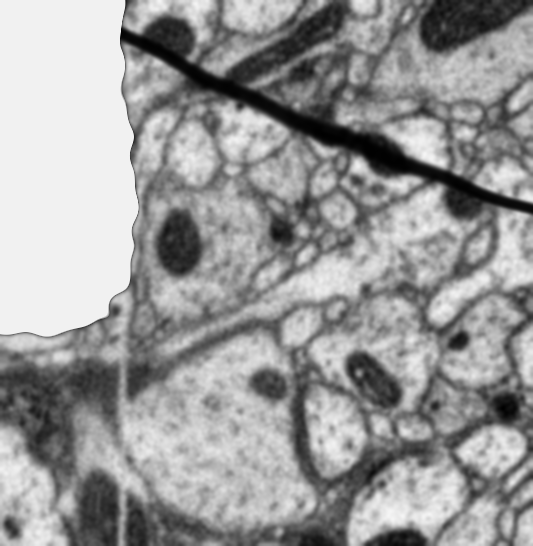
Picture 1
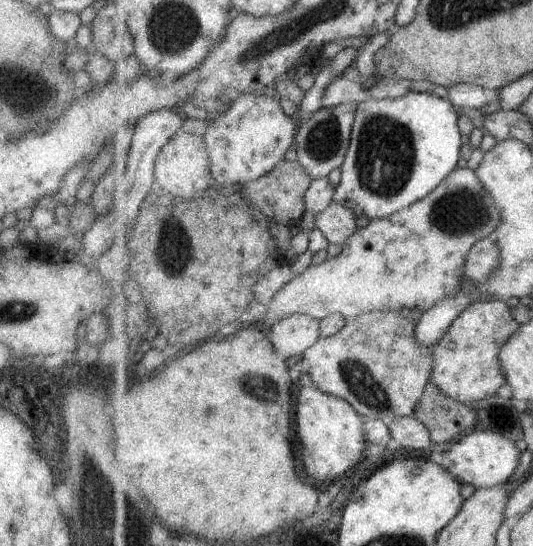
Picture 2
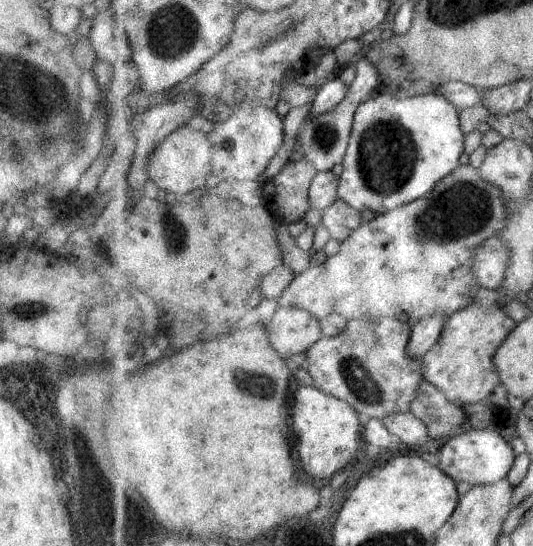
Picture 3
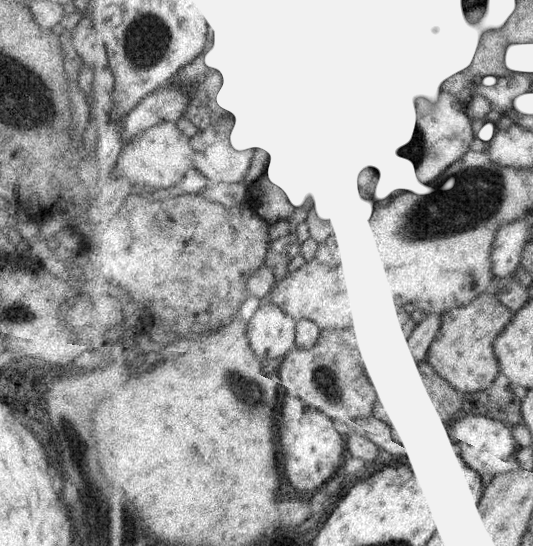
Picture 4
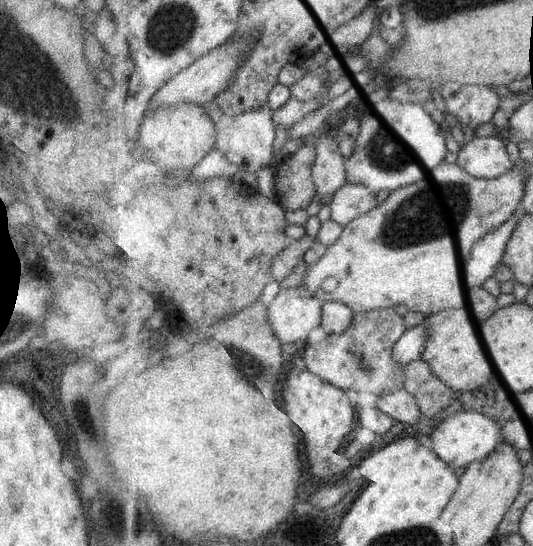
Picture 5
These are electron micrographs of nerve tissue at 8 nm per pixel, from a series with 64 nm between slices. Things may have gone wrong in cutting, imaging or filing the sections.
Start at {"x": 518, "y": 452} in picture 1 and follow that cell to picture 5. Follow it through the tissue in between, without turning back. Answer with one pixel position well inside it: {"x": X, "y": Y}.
{"x": 470, "y": 436}

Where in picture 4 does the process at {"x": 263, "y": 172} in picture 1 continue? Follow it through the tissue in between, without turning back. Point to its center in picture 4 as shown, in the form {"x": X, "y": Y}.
{"x": 271, "y": 197}

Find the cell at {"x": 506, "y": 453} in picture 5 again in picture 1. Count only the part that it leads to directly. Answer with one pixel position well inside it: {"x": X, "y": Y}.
{"x": 465, "y": 545}

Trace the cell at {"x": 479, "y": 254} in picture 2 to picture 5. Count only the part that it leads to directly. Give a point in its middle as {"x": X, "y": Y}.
{"x": 488, "y": 252}

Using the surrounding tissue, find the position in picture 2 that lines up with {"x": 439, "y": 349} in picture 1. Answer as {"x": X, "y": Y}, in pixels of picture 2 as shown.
{"x": 434, "y": 360}

